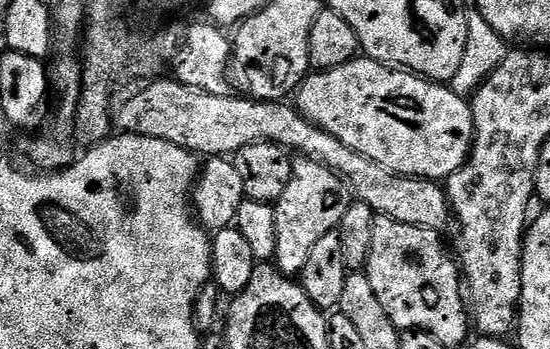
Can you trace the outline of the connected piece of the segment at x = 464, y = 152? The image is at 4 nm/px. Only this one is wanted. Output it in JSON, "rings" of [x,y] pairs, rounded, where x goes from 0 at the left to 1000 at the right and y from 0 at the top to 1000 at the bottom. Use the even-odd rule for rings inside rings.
{"rings":[[[665,158],[647,160],[620,192],[567,206],[544,246],[542,278],[540,309],[565,355],[731,507],[775,507],[778,519],[804,521],[845,470],[864,413],[864,344],[851,281],[835,278],[811,241],[778,232],[725,192],[695,186]]]}

